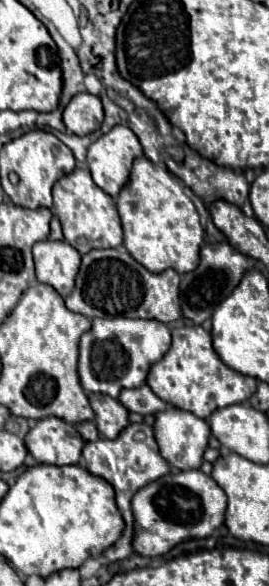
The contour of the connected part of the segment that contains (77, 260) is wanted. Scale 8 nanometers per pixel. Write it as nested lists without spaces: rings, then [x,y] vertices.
[[[39,241],[33,247],[37,279],[51,285],[61,297],[71,295],[81,267],[81,255],[67,241]]]

